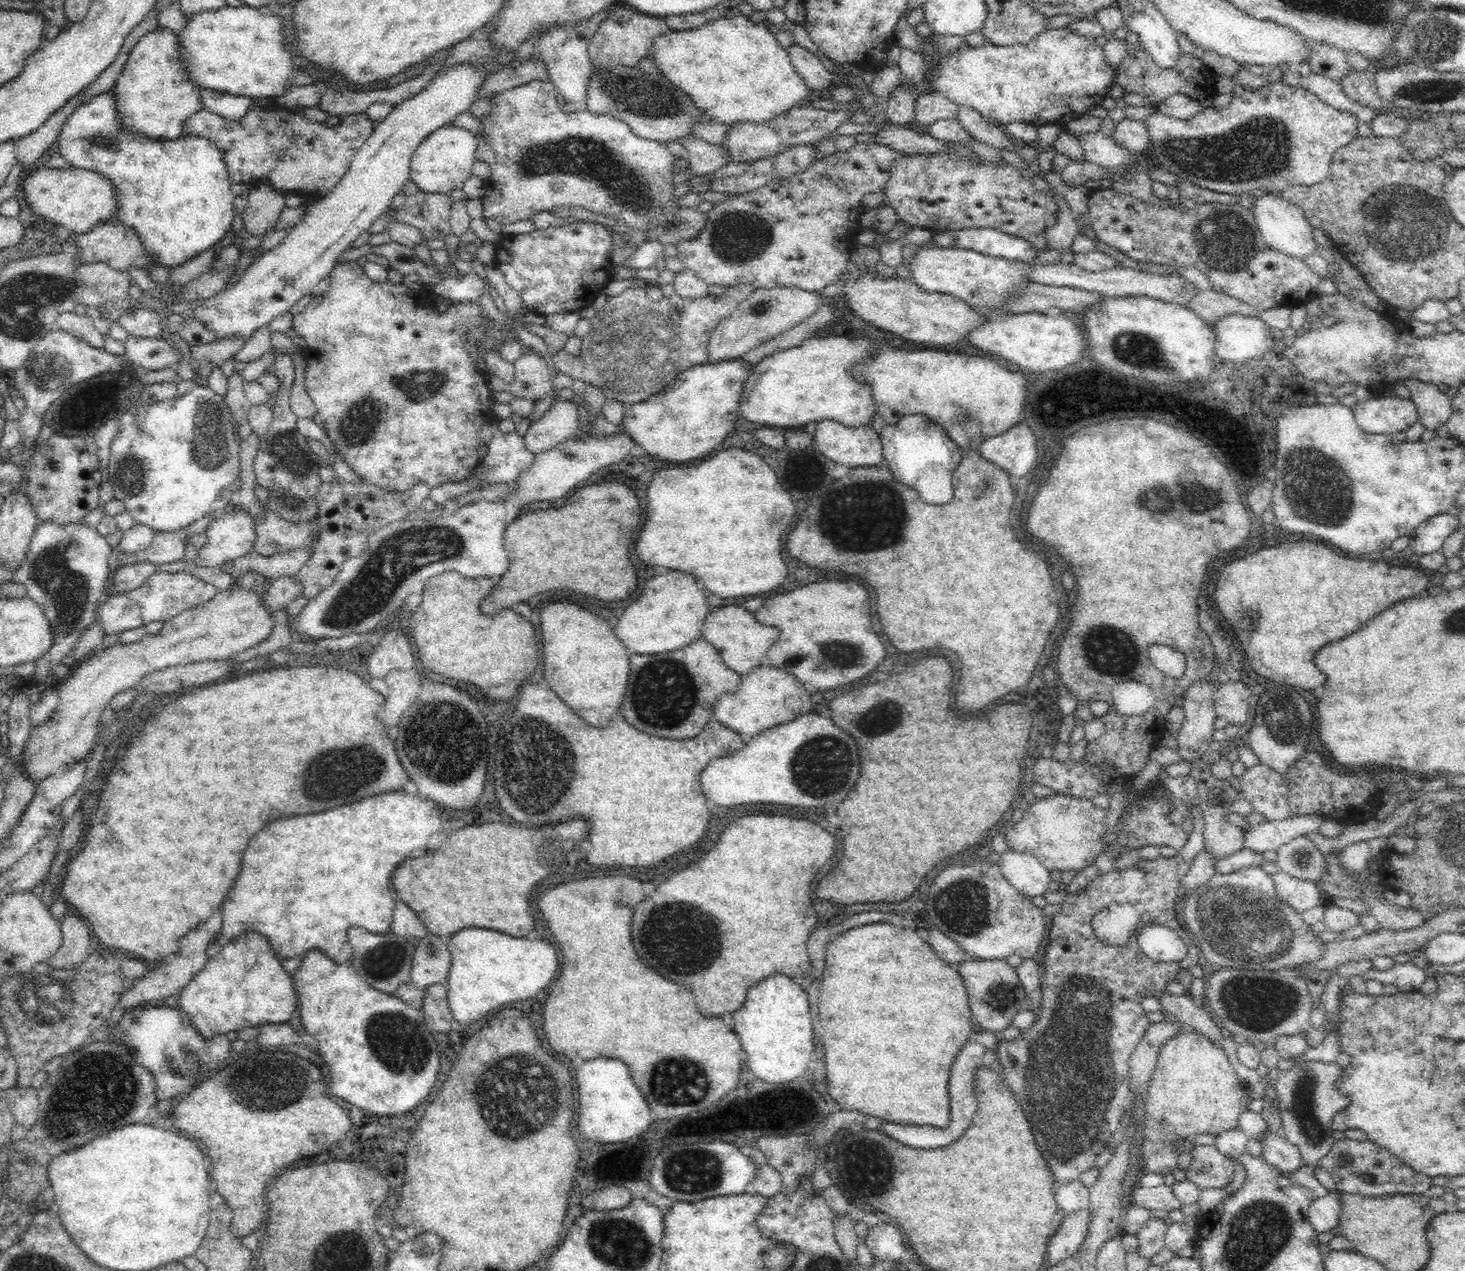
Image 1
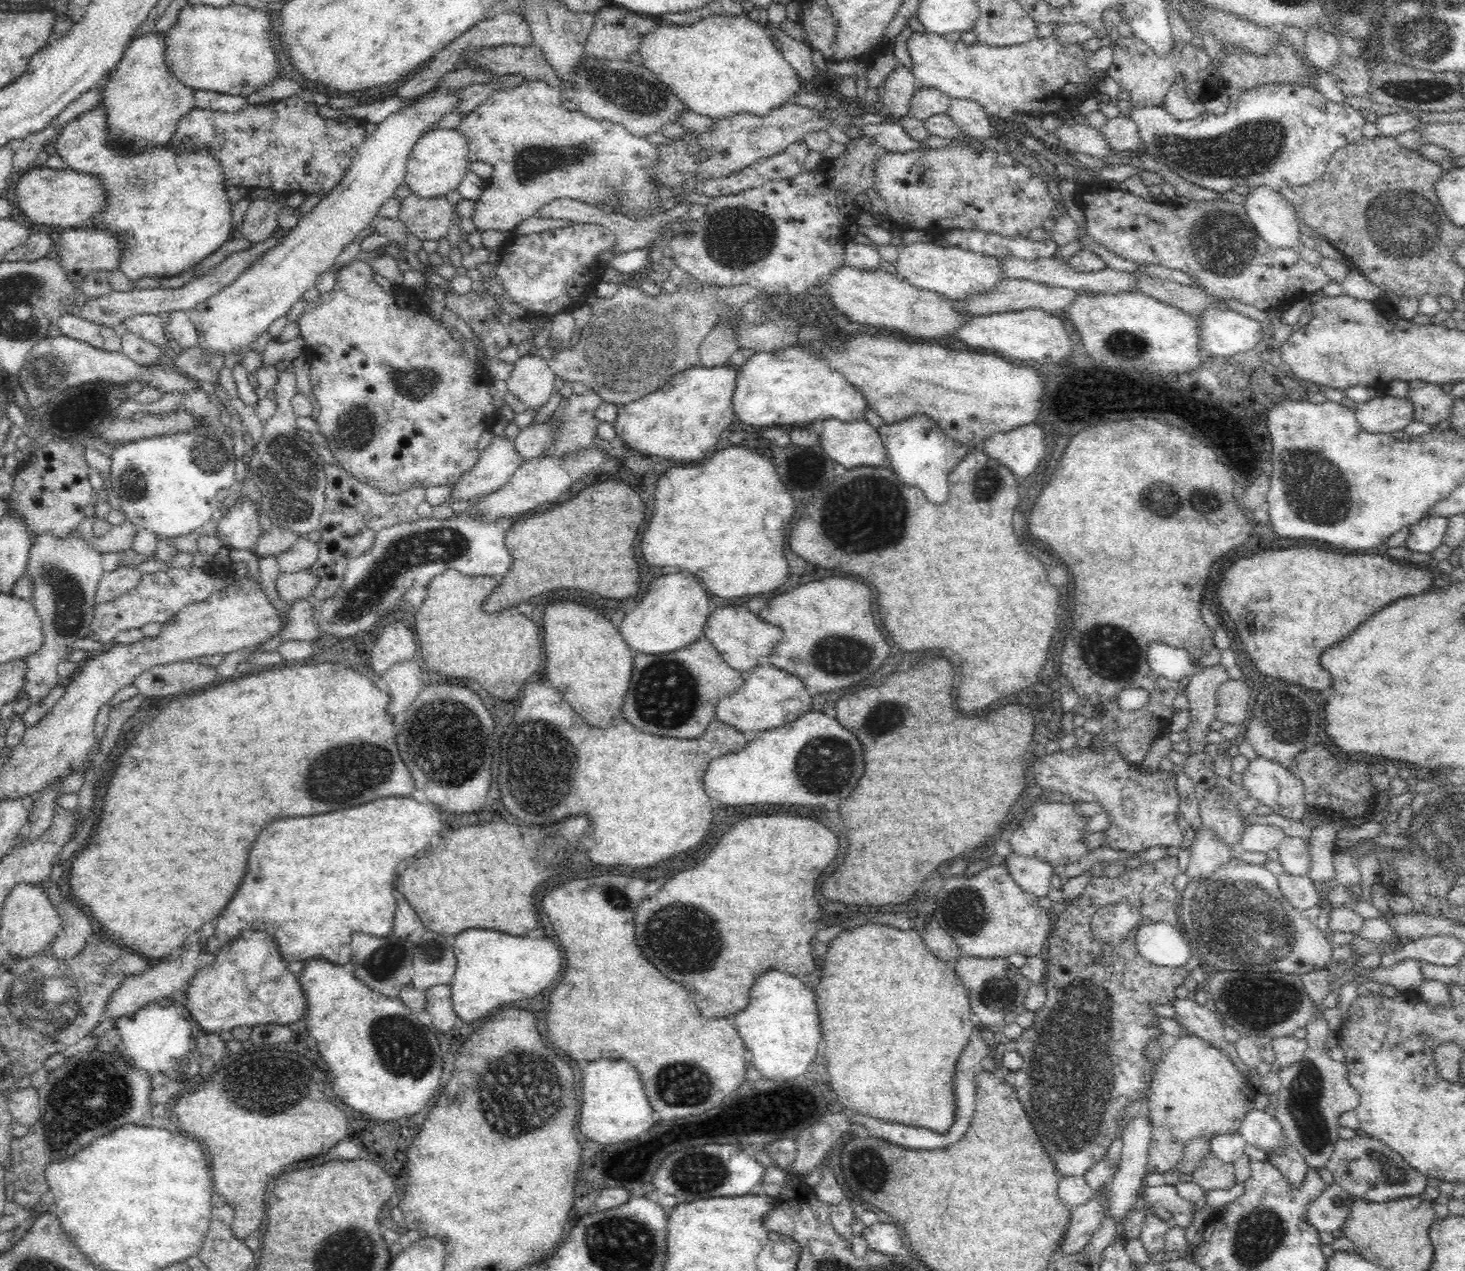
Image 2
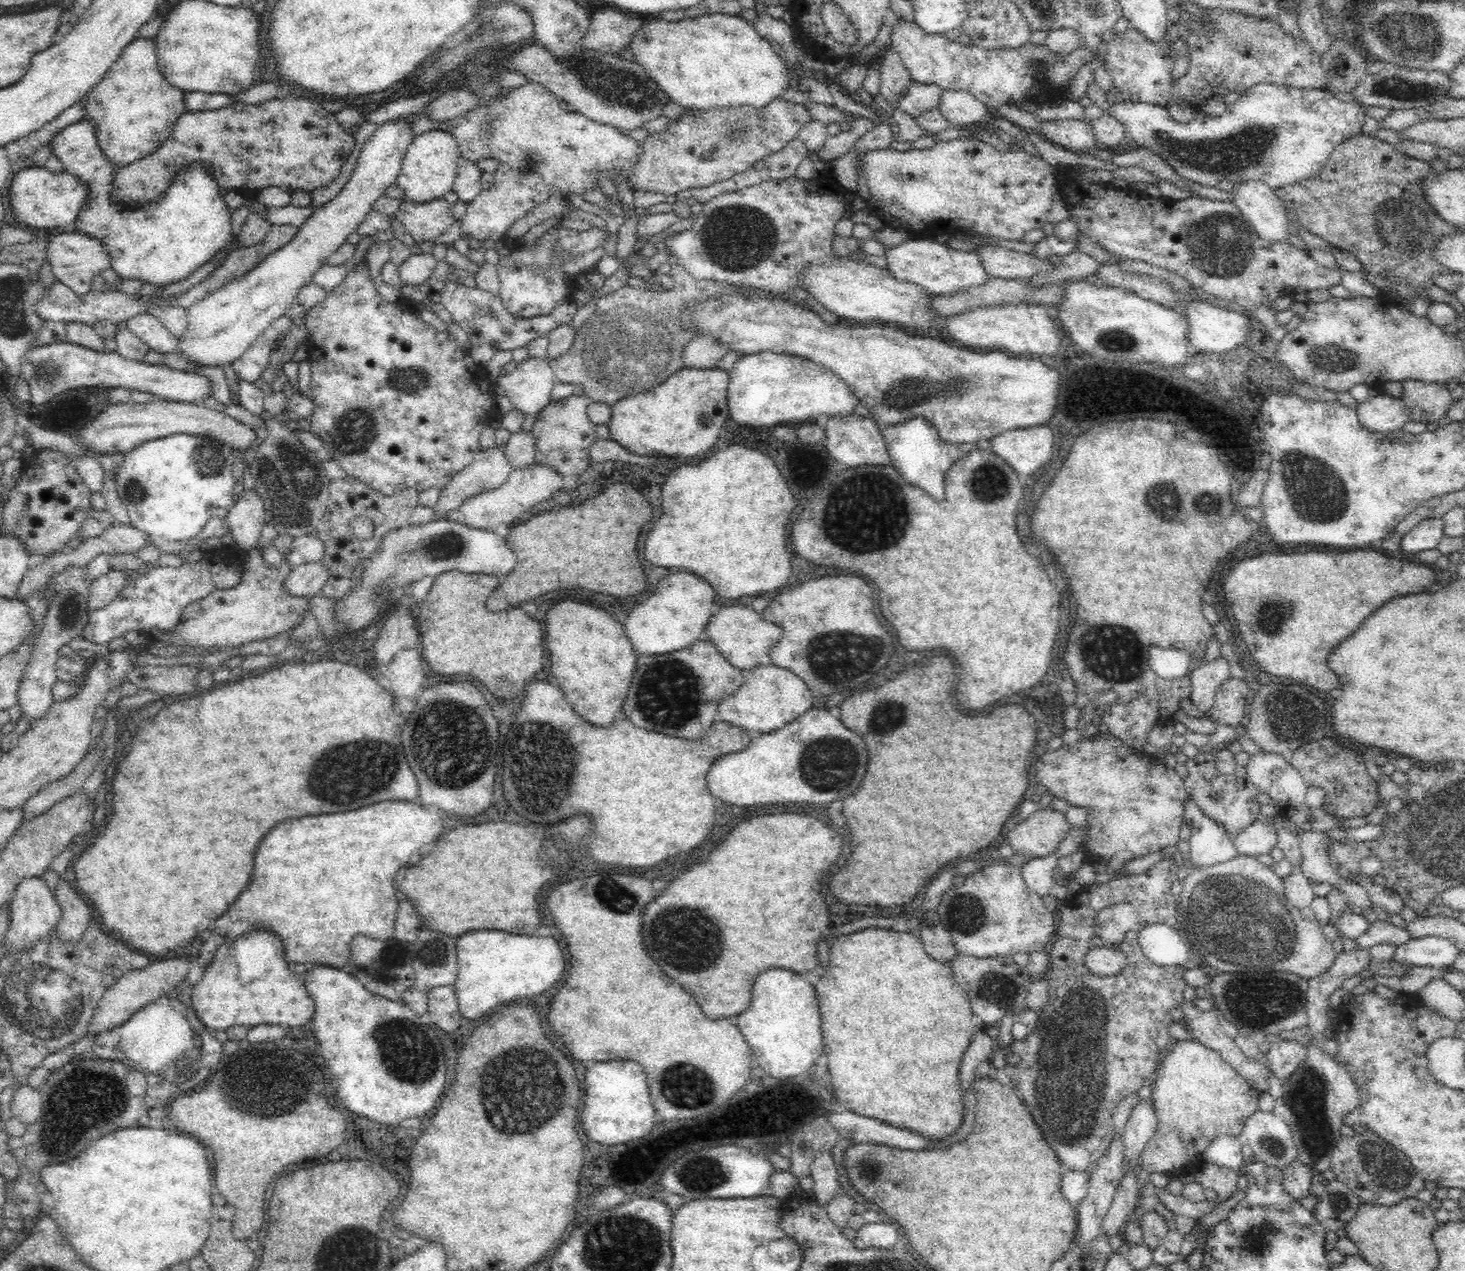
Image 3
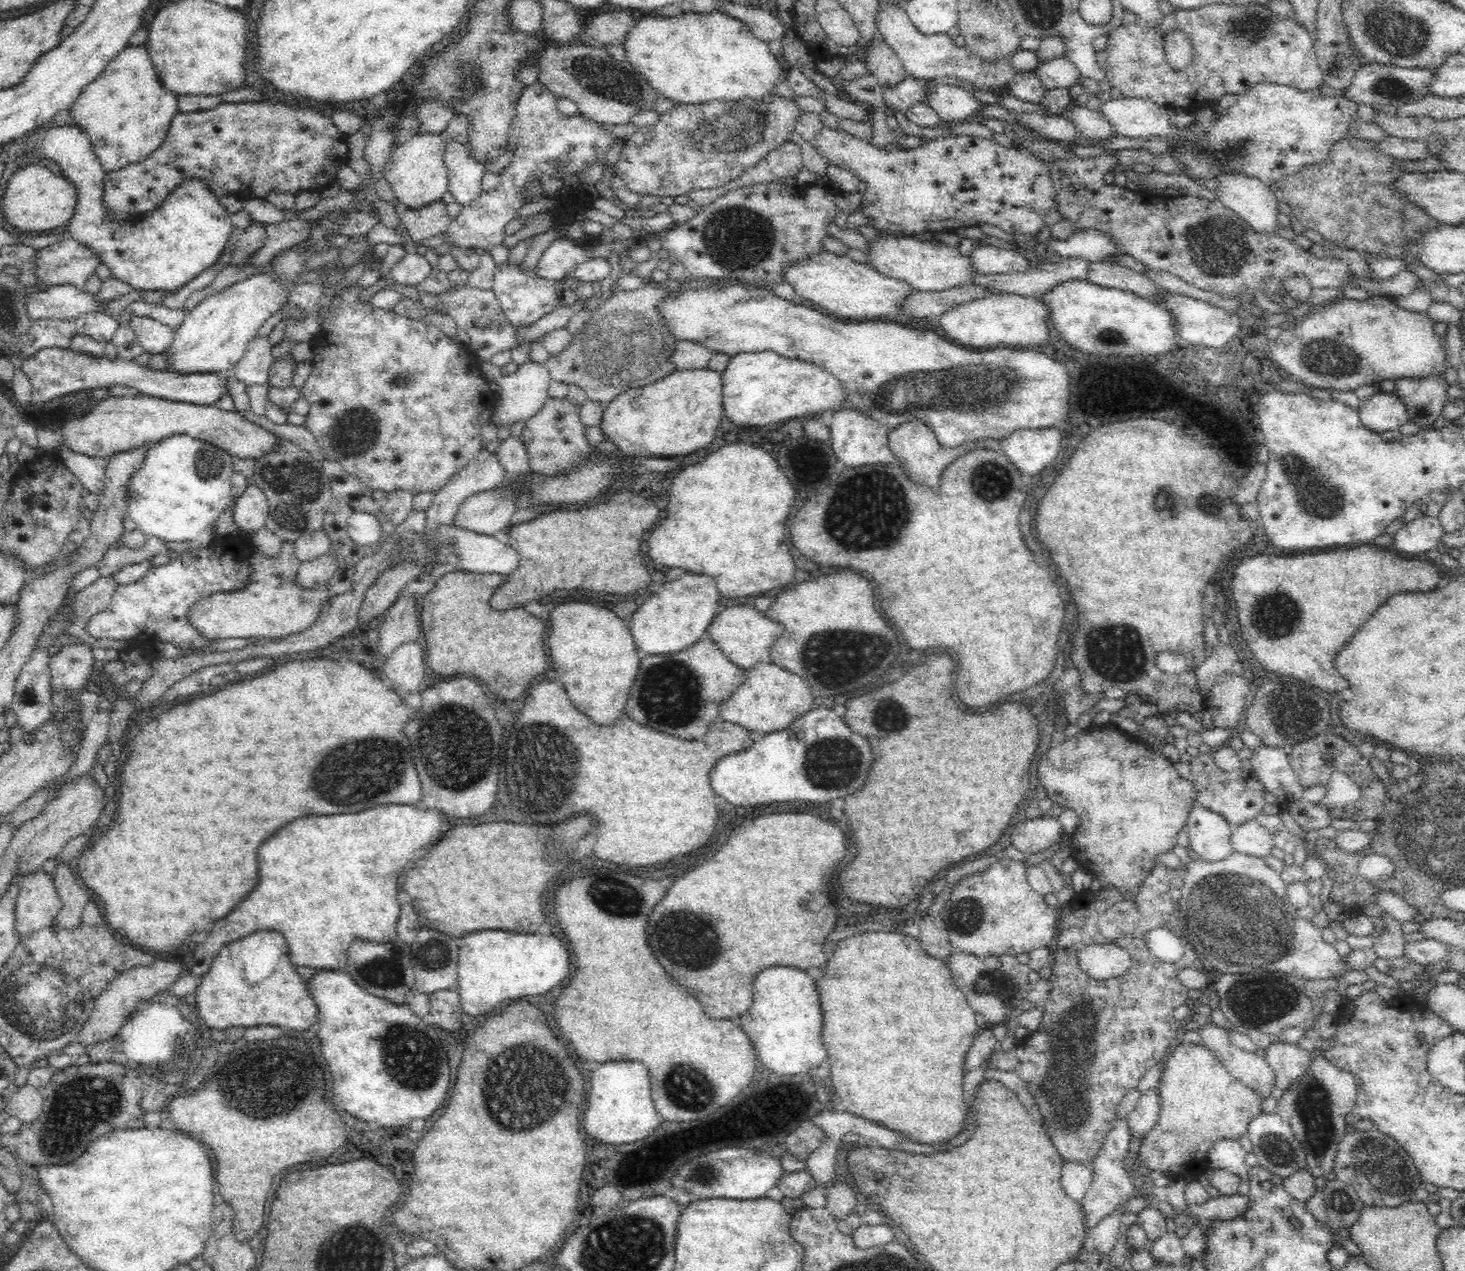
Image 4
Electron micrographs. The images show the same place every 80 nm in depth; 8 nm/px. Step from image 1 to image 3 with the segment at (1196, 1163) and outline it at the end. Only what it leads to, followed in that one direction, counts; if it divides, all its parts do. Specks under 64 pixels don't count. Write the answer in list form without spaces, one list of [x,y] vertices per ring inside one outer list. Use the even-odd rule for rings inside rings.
[[[1206,1162],[1206,1166],[1193,1174],[1196,1182],[1204,1189],[1217,1192],[1219,1200],[1226,1200],[1237,1190],[1238,1171]]]

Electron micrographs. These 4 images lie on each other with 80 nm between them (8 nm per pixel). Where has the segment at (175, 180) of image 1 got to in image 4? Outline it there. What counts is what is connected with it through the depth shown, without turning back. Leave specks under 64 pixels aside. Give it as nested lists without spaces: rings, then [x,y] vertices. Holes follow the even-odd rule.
[[[74,124],[48,127],[37,150],[41,158],[59,164],[63,175],[76,187],[76,212],[67,224],[67,235],[99,254],[113,278],[135,289],[177,291],[222,254],[233,225],[226,207],[199,178],[178,184],[158,208],[141,220],[116,221],[108,217],[103,205],[108,172],[102,168],[83,128]]]

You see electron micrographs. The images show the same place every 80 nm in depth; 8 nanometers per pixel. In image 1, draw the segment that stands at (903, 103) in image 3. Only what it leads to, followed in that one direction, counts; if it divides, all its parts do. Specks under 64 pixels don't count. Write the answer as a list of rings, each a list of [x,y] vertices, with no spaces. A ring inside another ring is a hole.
[[[934,91],[917,98],[915,104],[916,124],[928,128],[937,120],[957,119],[959,104]]]

